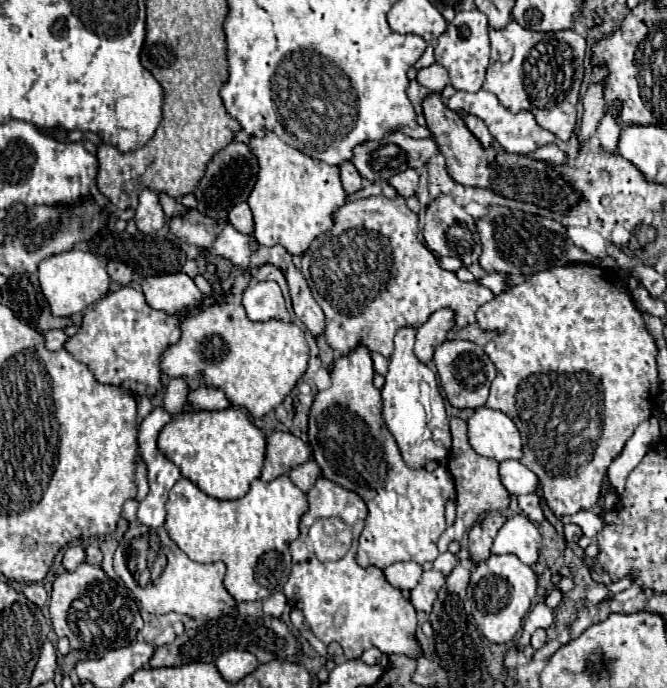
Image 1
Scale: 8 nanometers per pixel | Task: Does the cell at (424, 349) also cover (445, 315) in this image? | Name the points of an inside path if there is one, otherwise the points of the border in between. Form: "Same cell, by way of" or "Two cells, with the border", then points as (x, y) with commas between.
Same cell, by way of (429, 331)

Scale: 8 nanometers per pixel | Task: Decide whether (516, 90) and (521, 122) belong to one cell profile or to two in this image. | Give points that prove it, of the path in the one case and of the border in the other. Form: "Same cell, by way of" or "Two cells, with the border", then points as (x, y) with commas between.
Two cells, with the border (489, 91), (494, 93), (498, 101), (508, 111), (513, 112), (513, 114), (520, 111), (532, 113), (536, 123), (548, 131)

